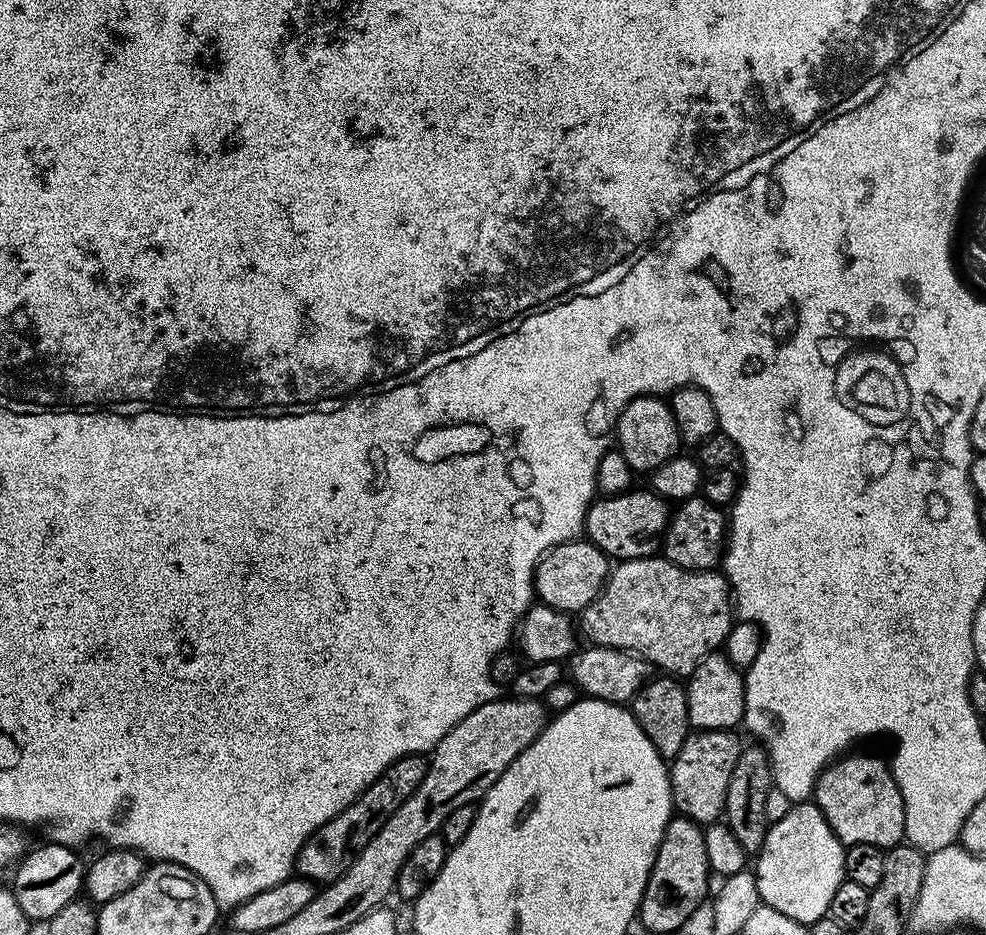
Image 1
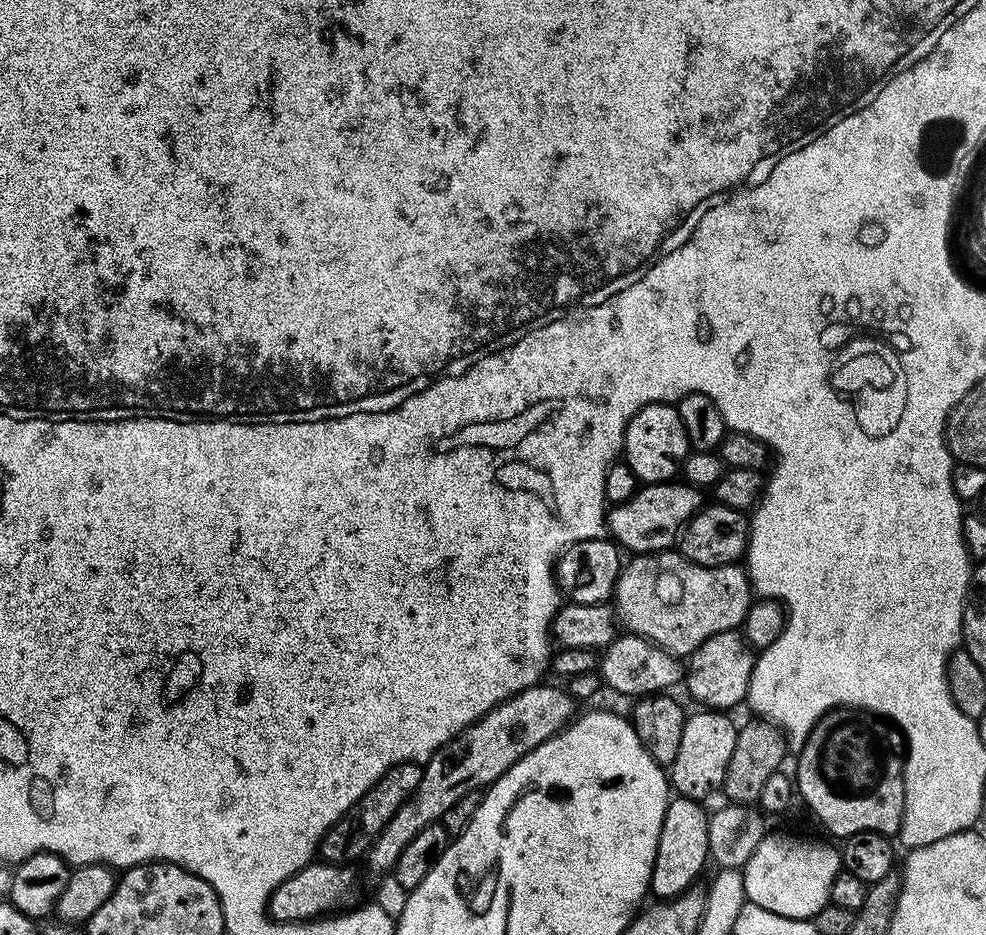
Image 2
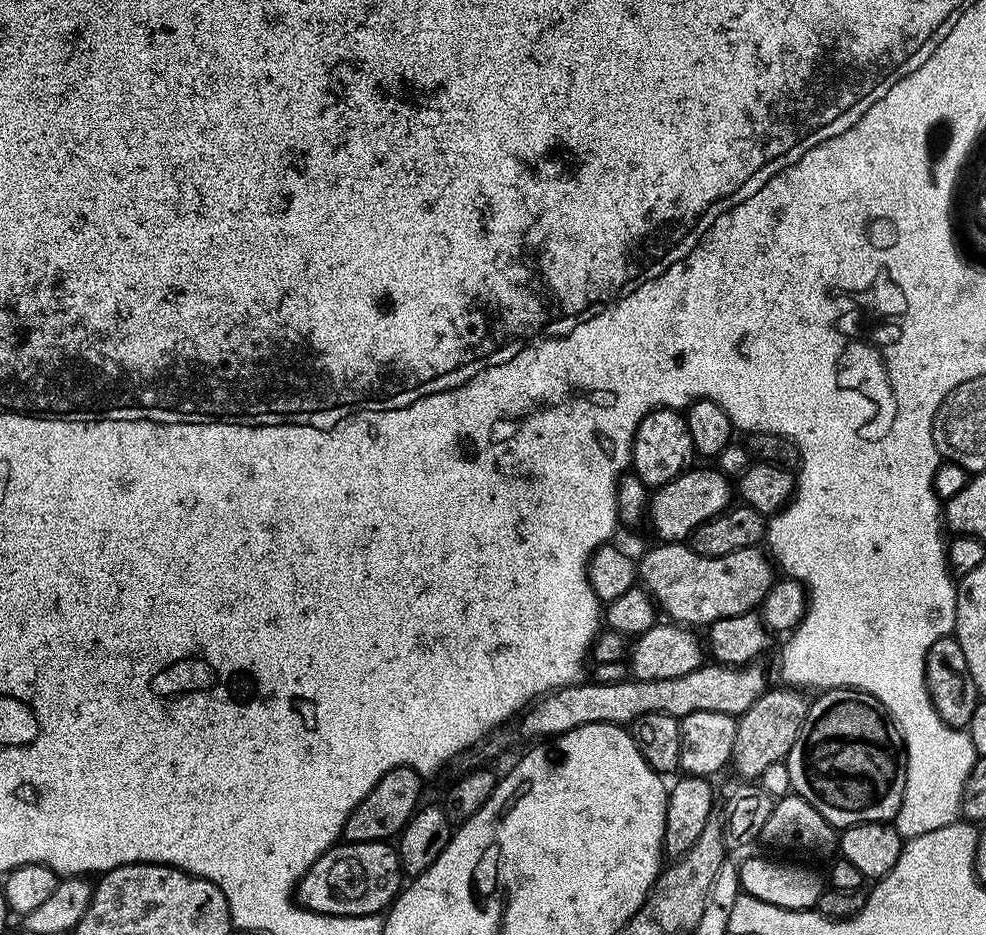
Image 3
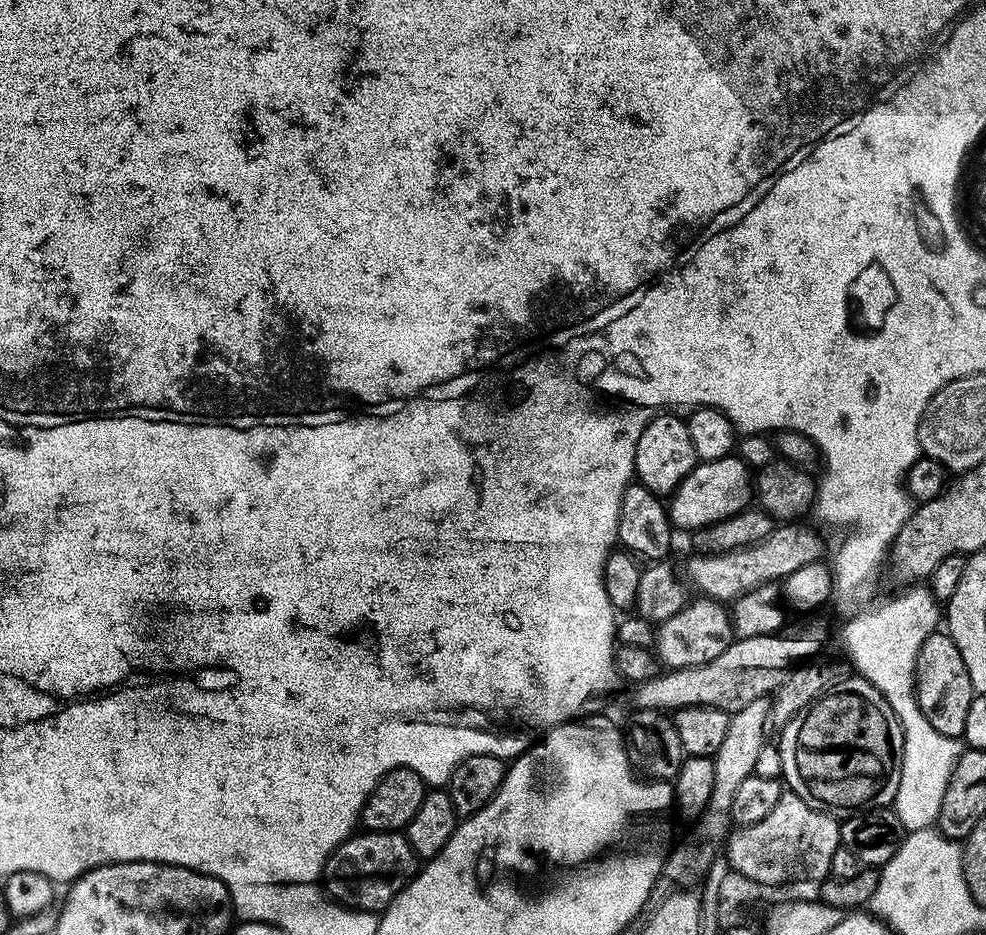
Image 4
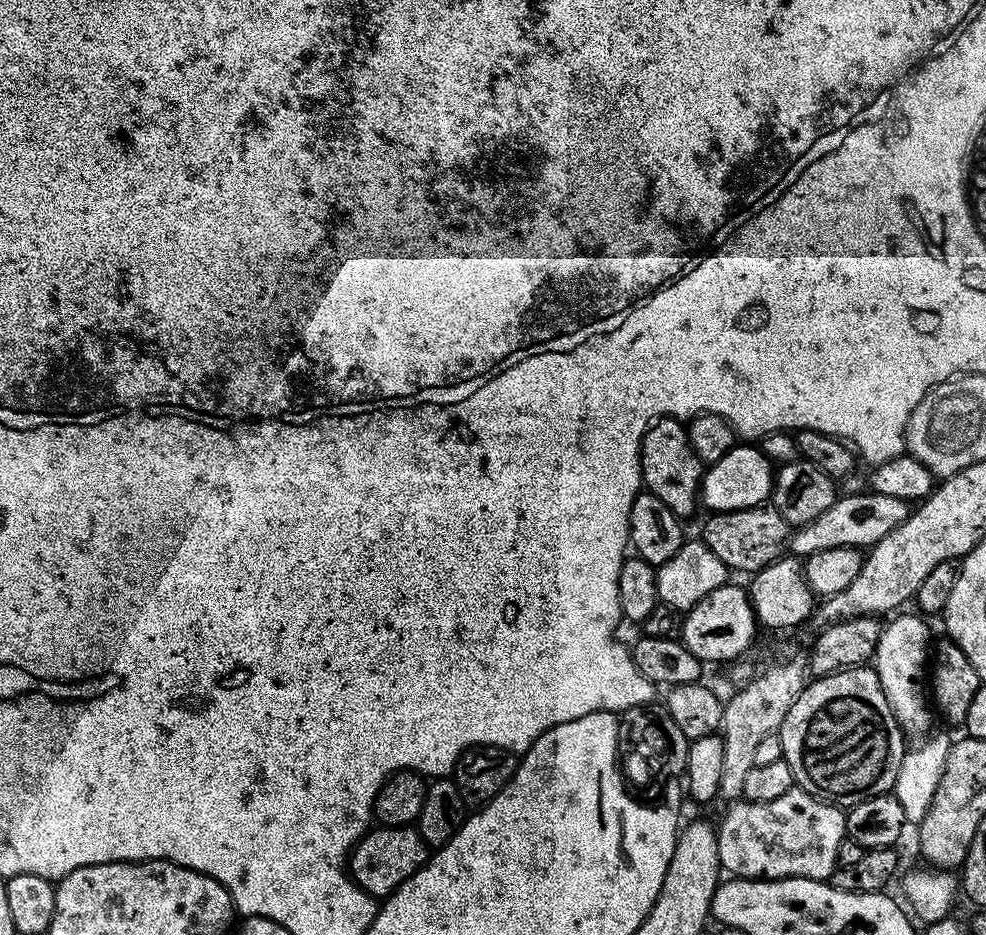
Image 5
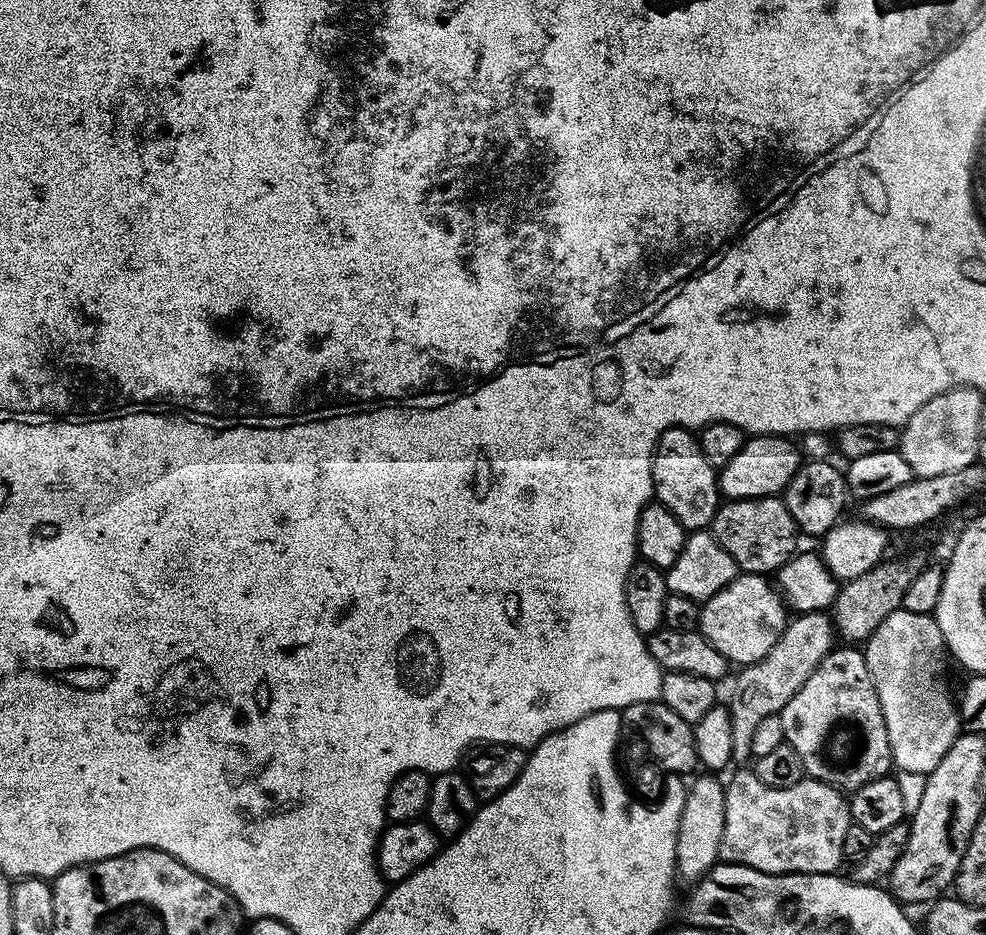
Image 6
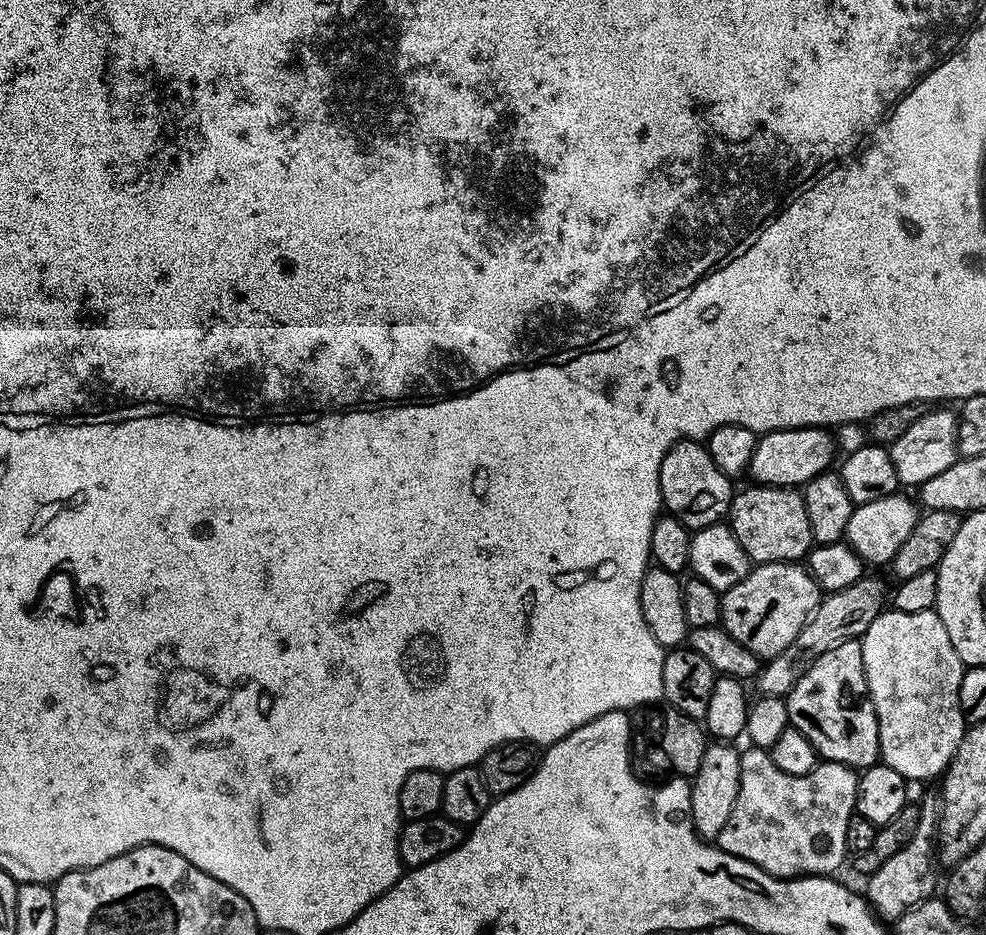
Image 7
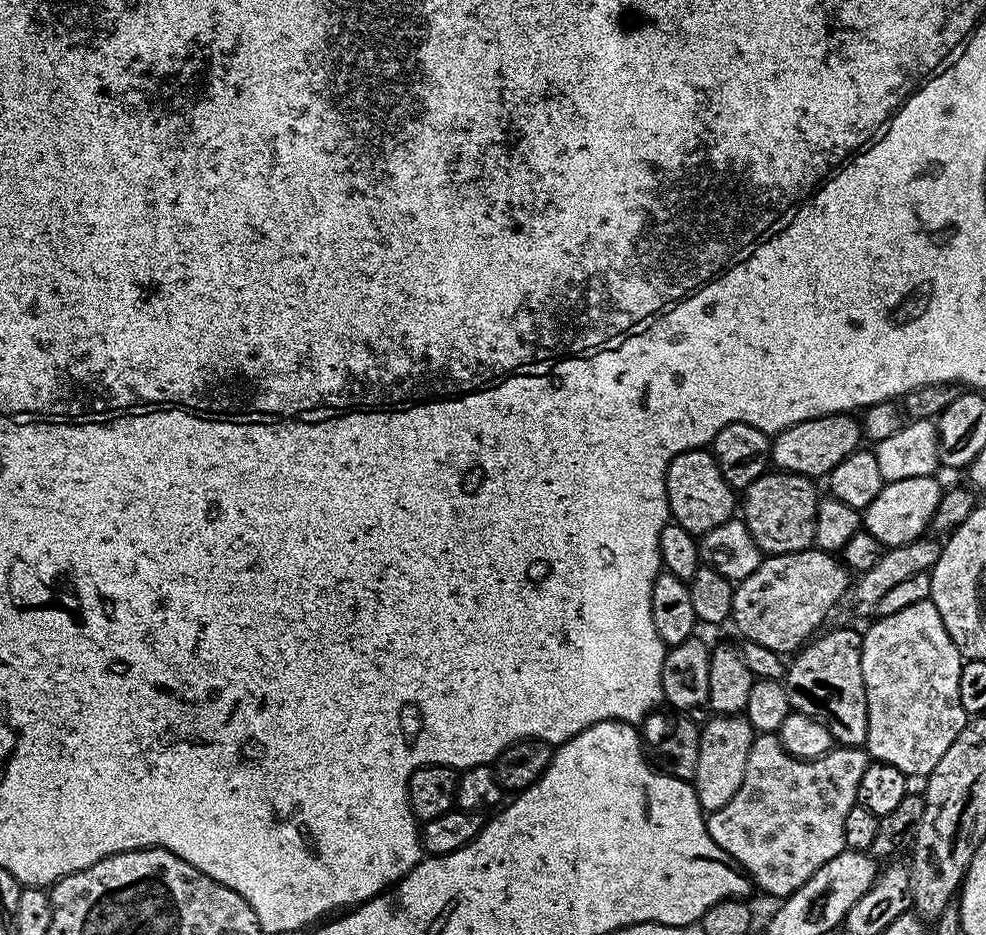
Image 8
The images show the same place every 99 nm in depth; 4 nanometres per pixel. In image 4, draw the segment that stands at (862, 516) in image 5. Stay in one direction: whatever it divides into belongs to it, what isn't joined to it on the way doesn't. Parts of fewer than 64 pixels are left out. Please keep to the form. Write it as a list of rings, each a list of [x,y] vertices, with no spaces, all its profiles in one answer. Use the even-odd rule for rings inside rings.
[[[784,522],[773,527],[772,532],[762,542],[749,548],[739,548],[733,552],[715,554],[692,554],[688,560],[686,580],[693,589],[697,588],[701,597],[721,602],[734,602],[763,584],[783,581],[784,577],[794,574],[801,566],[817,563],[820,556],[820,536],[804,522]]]

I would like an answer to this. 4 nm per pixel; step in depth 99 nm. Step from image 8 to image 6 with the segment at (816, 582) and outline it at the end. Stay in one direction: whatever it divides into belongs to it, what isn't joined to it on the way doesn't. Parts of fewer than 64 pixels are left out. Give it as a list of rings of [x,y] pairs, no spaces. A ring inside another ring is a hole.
[[[740,574],[734,582],[730,582],[730,586],[718,590],[718,594],[703,601],[698,631],[729,662],[743,666],[758,662],[770,654],[789,619],[790,612],[784,598],[770,583],[767,575]]]

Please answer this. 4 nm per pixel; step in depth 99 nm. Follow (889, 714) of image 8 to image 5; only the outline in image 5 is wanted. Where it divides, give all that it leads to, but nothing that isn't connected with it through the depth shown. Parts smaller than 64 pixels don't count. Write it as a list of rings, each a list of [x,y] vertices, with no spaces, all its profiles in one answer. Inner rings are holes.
[[[919,615],[899,616],[892,618],[897,620],[883,625],[876,643],[874,667],[878,674],[878,682],[886,694],[886,702],[890,702],[894,718],[900,724],[900,729],[912,737],[926,731],[932,724],[933,709],[926,695],[926,669],[930,664],[930,644],[928,648],[928,628]]]

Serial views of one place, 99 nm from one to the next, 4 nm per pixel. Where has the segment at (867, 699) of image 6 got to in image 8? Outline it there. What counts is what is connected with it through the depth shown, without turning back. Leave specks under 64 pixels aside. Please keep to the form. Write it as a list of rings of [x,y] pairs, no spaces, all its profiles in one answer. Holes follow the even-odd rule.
[[[836,628],[819,636],[805,643],[795,653],[796,661],[787,665],[786,687],[792,711],[822,722],[837,745],[863,745],[868,739],[868,703],[860,661],[861,633],[852,628]]]

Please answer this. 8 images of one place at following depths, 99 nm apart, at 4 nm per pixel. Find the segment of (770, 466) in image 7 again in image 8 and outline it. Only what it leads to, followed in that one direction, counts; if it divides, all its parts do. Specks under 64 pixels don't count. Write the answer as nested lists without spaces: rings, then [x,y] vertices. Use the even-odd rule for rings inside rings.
[[[836,412],[832,416],[819,416],[806,422],[798,422],[785,432],[775,433],[772,440],[771,463],[785,472],[824,478],[830,470],[834,470],[834,466],[838,466],[838,462],[842,462],[842,458],[856,451],[861,444],[861,421],[847,412]]]

